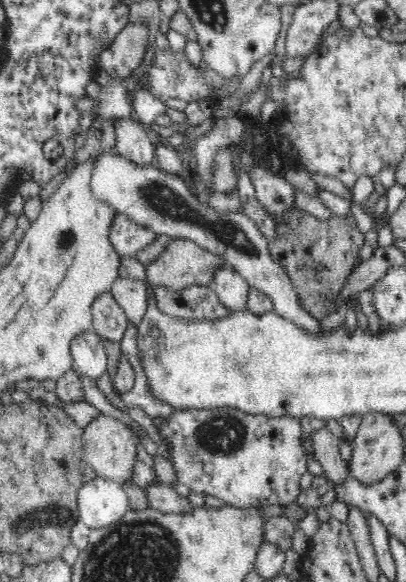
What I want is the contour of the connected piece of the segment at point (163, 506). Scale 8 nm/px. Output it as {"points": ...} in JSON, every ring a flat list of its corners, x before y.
{"points":[[156,481,154,485,146,487,144,494,148,498,148,505,162,513,190,513,192,504,188,498,180,496,174,486]]}

